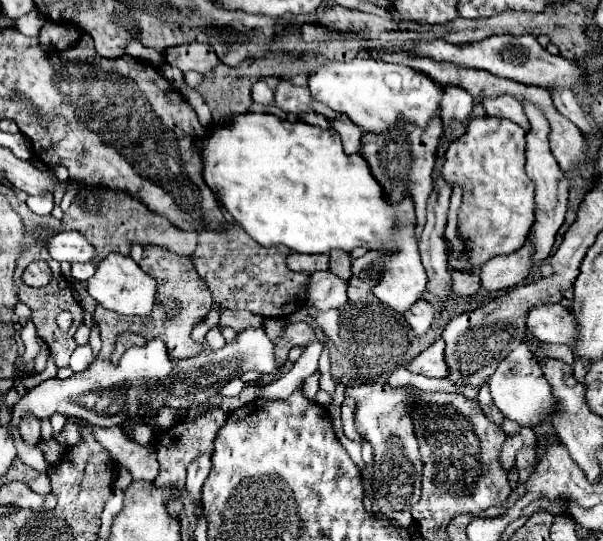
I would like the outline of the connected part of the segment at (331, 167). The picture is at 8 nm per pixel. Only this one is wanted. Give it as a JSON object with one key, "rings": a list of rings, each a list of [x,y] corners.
{"rings":[[[250,112],[232,120],[230,124],[214,126],[210,136],[200,142],[204,178],[232,218],[266,248],[284,244],[304,254],[328,254],[334,248],[350,252],[358,246],[378,250],[382,254],[382,276],[372,292],[390,308],[396,304],[396,310],[404,314],[426,290],[426,272],[414,236],[414,202],[410,202],[410,198],[402,198],[402,202],[396,204],[386,202],[386,198],[382,198],[382,186],[374,182],[366,160],[360,154],[346,154],[332,128],[324,130],[298,120],[290,122],[272,114]]]}

